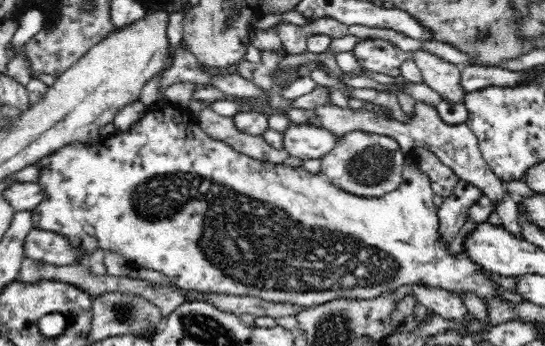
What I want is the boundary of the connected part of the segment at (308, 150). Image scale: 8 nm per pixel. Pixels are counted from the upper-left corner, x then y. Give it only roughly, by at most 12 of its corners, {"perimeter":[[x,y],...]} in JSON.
{"perimeter":[[293,123],[282,138],[288,153],[321,159],[339,139],[323,127]]}

